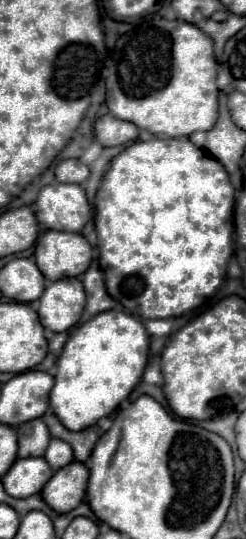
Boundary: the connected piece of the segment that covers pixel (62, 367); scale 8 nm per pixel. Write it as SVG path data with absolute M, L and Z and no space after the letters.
M123 311L99 313L97 317L73 329L71 337L63 347L63 353L57 361L55 385L49 393L53 413L67 429L87 429L95 425L101 417L109 417L119 407L119 403L131 393L131 389L141 381L141 375L147 365L147 357L149 357L149 335L141 319Z

